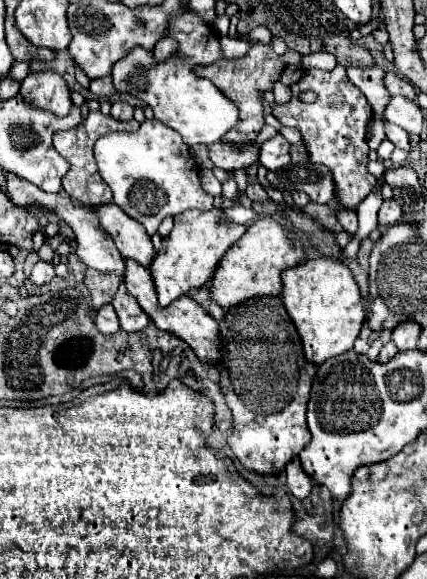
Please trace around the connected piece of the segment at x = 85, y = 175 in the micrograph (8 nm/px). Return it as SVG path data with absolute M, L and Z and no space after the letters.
M97 110L97 112L89 112L87 120L81 122L77 128L53 134L53 146L55 146L55 150L71 164L69 172L63 176L63 188L65 188L65 192L71 198L79 200L81 204L85 204L85 206L101 206L101 204L111 202L113 200L111 190L107 188L107 184L103 182L103 178L97 172L97 164L95 164L95 158L93 158L93 146L95 146L97 138L103 136L103 134L119 132L119 130L123 130L123 132L135 132L137 128L139 128L139 122L135 122L135 120L119 122L119 120L113 120L111 116L103 116Z

